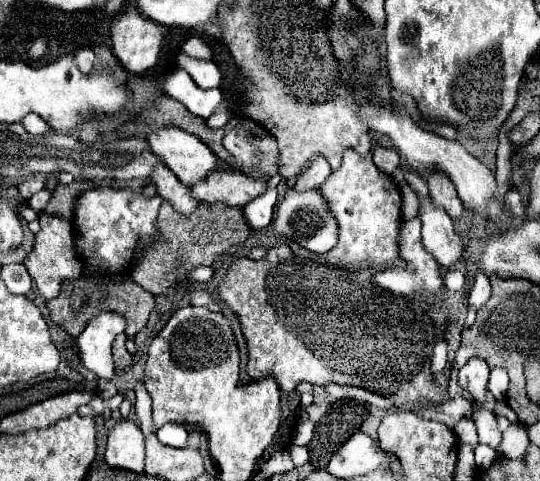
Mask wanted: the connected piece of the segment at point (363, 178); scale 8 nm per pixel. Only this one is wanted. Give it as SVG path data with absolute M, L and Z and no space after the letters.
M345 150L341 168L331 172L319 192L327 200L339 224L339 244L327 252L329 264L367 264L371 268L399 264L397 236L401 226L401 192L387 174L377 170L373 164L373 152L361 156L355 150Z

